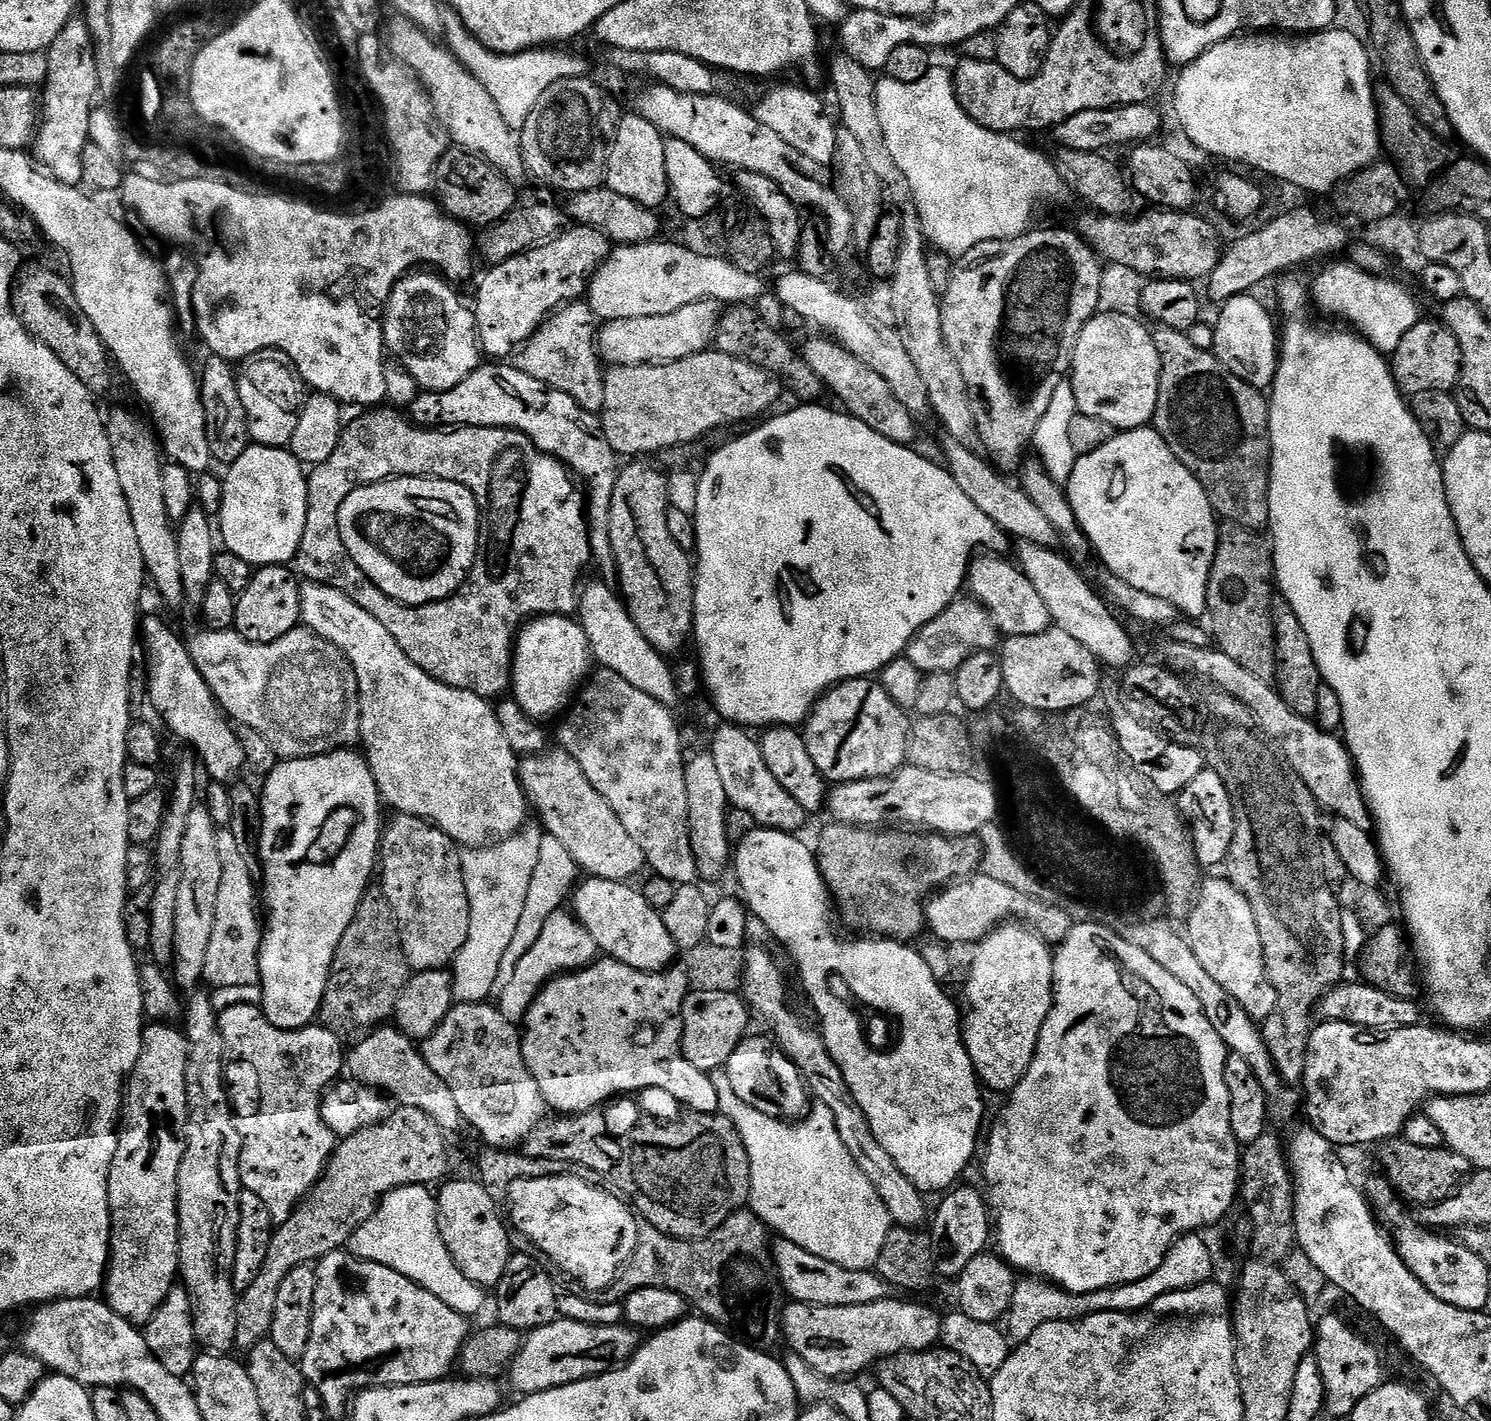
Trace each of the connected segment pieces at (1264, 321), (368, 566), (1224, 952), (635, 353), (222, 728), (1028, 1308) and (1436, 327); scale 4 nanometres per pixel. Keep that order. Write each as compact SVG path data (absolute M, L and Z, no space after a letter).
M1251 293L1234 296L1221 305L1220 316L1213 327L1213 351L1223 361L1235 377L1242 378L1248 384L1260 391L1271 389L1273 378L1276 377L1279 364L1280 342L1278 328L1274 326L1271 314L1267 308Z
M393 476L390 480L379 480L355 488L338 510L338 530L350 558L358 562L366 578L370 578L370 582L374 582L374 586L378 586L382 594L390 594L390 598L403 604L433 604L435 600L452 596L468 579L468 572L476 561L476 551L480 549L480 507L476 504L474 494L466 486L453 480L437 480L434 476Z
M1227 878L1205 879L1188 918L1186 935L1202 966L1230 990L1252 1020L1264 1021L1276 1005L1276 987L1268 976L1258 922L1246 894Z
M698 300L672 314L654 314L648 318L618 318L599 325L596 347L605 365L658 364L681 360L705 351L716 339L722 304L718 300Z
M148 616L142 620L142 648L143 644L148 651L149 702L160 711L169 730L193 748L191 751L198 757L203 771L205 768L213 781L235 781L239 777L236 775L246 768L236 728L214 698L210 686L206 686L206 678L202 678L198 666L194 666L185 637L180 637L166 621Z
M1187 1234L1180 1237L1166 1254L1162 1266L1146 1278L1133 1284L1122 1284L1118 1288L1103 1288L1100 1292L1075 1296L1057 1288L1055 1284L1043 1278L1024 1278L1014 1290L1010 1311L1007 1313L1006 1332L1013 1341L1023 1342L1038 1330L1040 1324L1051 1320L1079 1318L1090 1312L1139 1312L1152 1304L1159 1296L1168 1292L1177 1292L1183 1288L1193 1288L1207 1284L1212 1280L1211 1254L1199 1234Z
M1421 318L1414 326L1414 330L1410 330L1406 334L1406 338L1402 338L1402 342L1398 342L1398 350L1390 353L1392 377L1396 379L1396 384L1400 387L1401 393L1407 394L1409 397L1422 394L1422 390L1452 392L1460 383L1460 367L1462 365L1464 365L1464 358L1460 349L1460 342L1439 319Z

